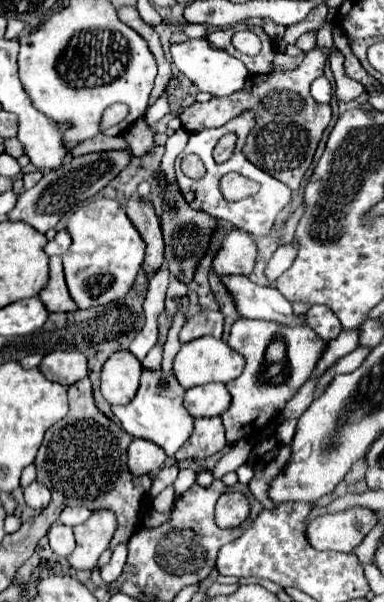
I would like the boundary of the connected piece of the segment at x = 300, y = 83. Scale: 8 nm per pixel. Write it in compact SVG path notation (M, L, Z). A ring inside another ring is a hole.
M314 47L306 53L302 65L296 71L288 73L268 73L268 75L250 75L244 83L244 89L226 97L212 97L208 103L192 103L180 113L182 127L190 133L198 133L208 127L220 127L232 117L240 115L246 109L256 111L258 125L250 131L244 155L268 175L274 175L278 181L286 183L292 191L298 191L300 181L306 169L312 163L314 151L322 139L324 129L330 123L332 111L330 105L320 105L310 95L310 85L314 79L324 75L324 65L336 47Z

